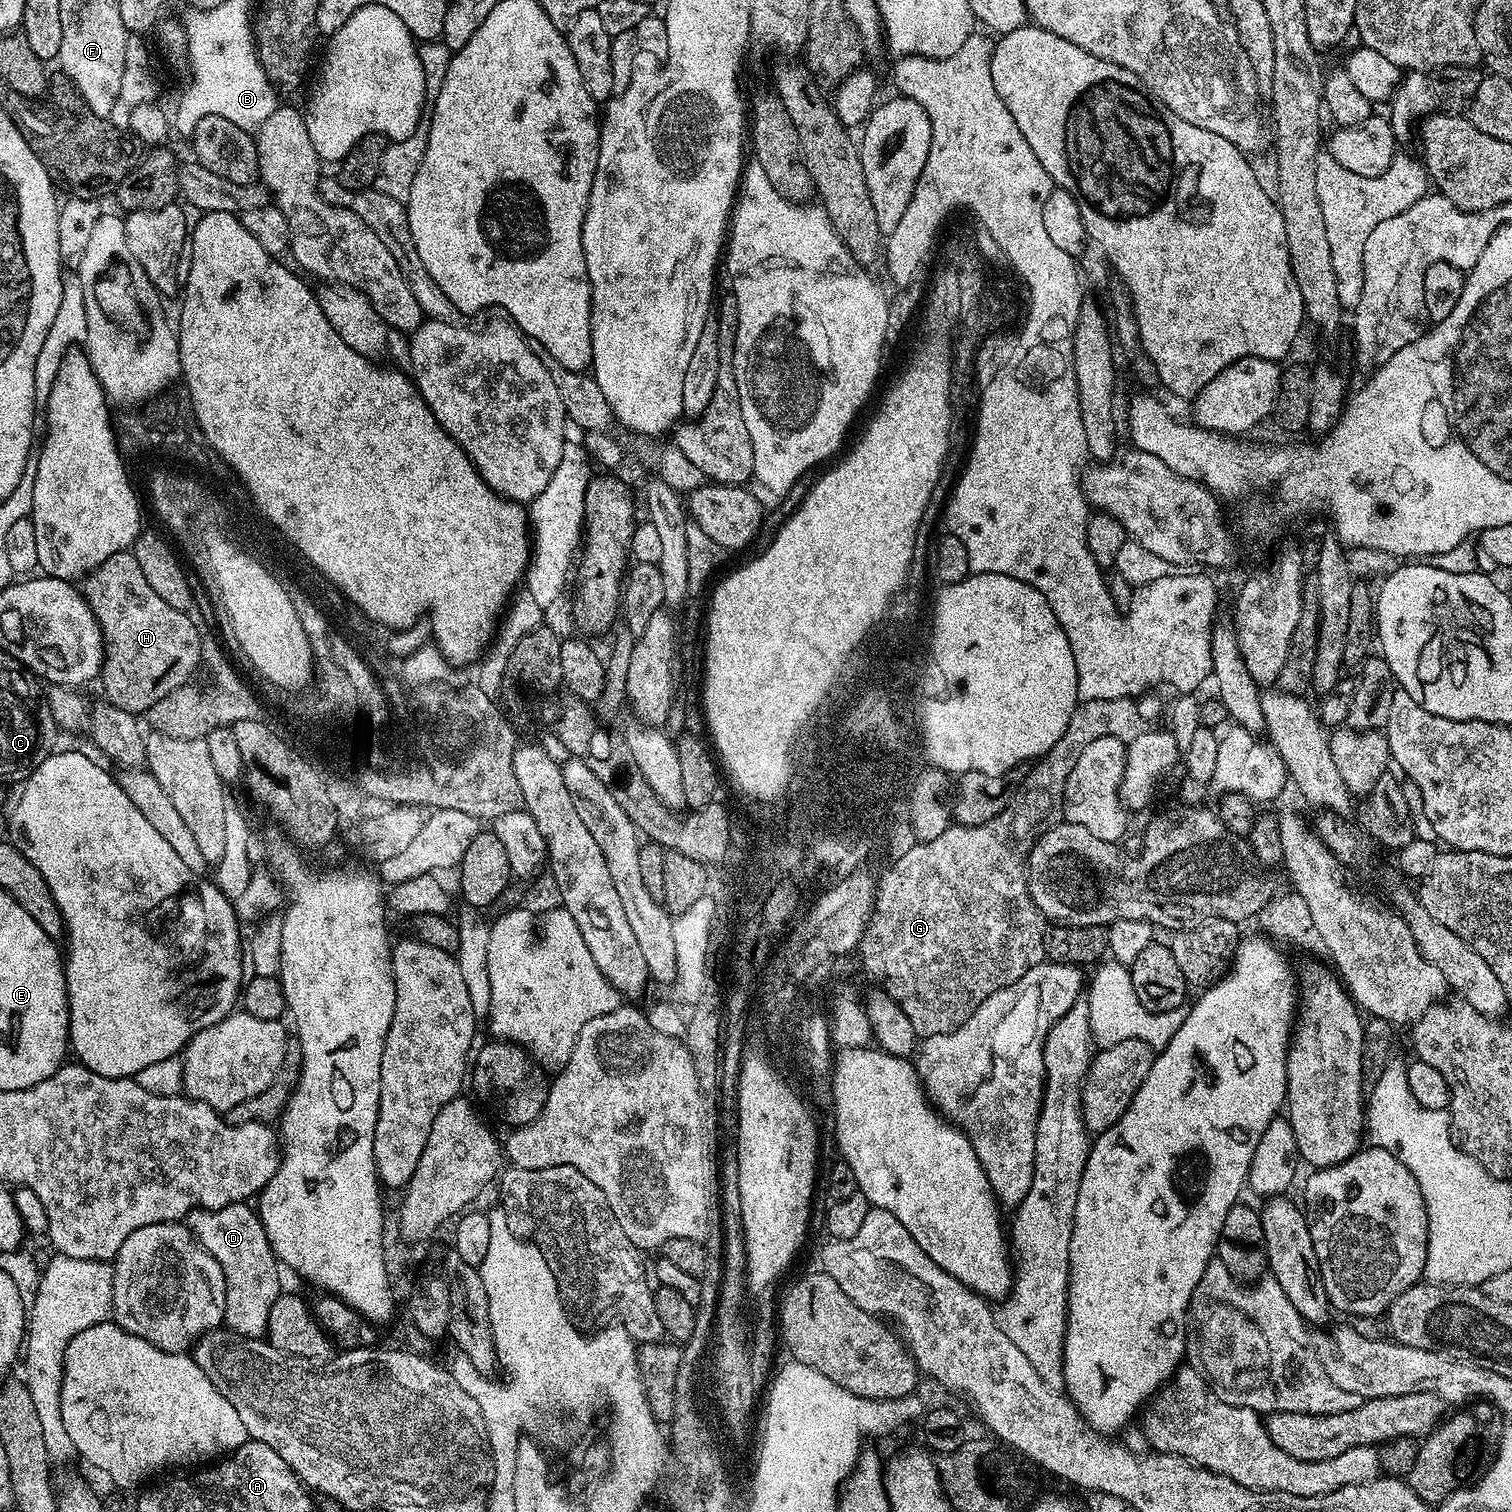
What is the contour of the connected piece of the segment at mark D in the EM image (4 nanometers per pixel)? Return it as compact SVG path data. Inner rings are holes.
M241 1202L222 1206L221 1208L195 1208L186 1217L186 1223L192 1229L193 1236L201 1246L222 1266L222 1274L226 1278L226 1310L224 1324L229 1332L237 1332L239 1336L263 1337L268 1330L270 1306L282 1294L280 1288L281 1265L276 1259L274 1250L266 1238L266 1230L262 1226L257 1209Z

